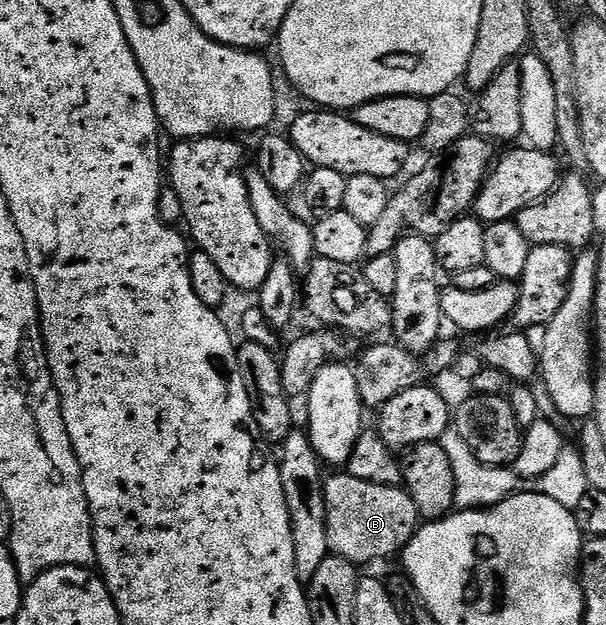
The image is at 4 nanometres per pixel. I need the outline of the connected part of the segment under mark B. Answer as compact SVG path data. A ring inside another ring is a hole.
M346 471L337 473L337 477L329 476L324 482L329 550L357 567L380 561L391 553L399 554L415 535L421 520L411 495L394 485L382 487L352 477Z

